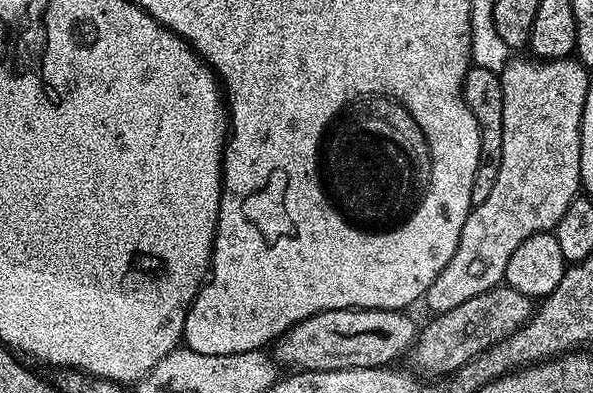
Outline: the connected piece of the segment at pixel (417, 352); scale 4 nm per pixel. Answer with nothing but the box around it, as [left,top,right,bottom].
[409,283,532,375]

